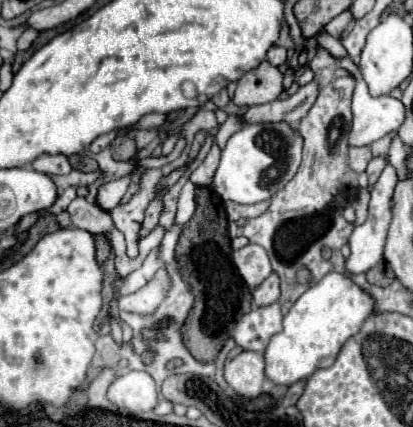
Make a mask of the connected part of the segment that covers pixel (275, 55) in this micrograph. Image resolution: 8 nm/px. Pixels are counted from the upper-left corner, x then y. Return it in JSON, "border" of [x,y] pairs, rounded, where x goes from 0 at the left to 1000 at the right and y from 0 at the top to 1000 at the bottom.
{"border":[[[656,108],[651,122],[646,122],[646,141],[651,141],[661,155],[690,150],[690,145],[695,145],[695,117],[680,112],[680,108]]]}

